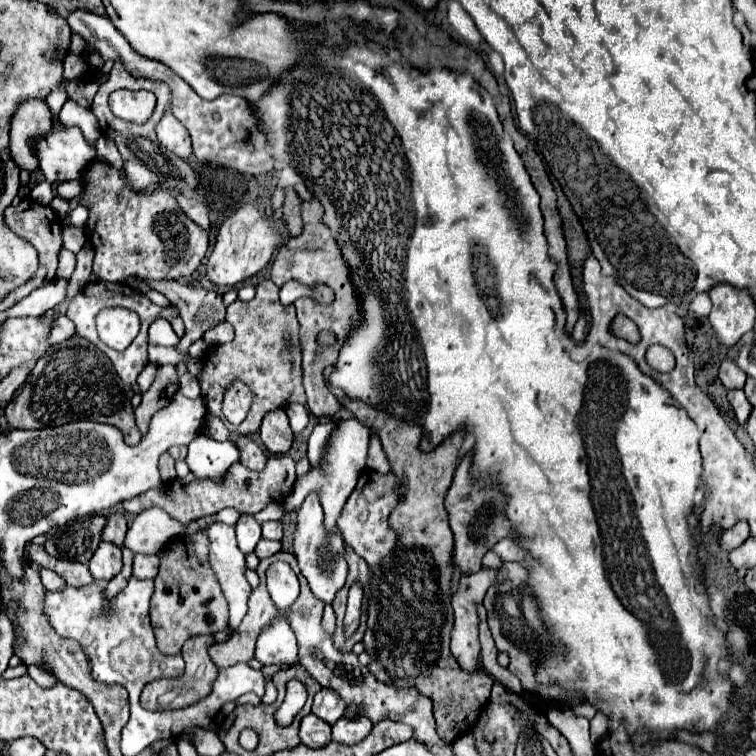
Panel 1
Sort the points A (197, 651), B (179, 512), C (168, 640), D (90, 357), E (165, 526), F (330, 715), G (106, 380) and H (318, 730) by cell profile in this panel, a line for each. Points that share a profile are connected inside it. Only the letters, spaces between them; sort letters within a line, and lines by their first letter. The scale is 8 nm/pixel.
A
B
C
D G
E
F
H

